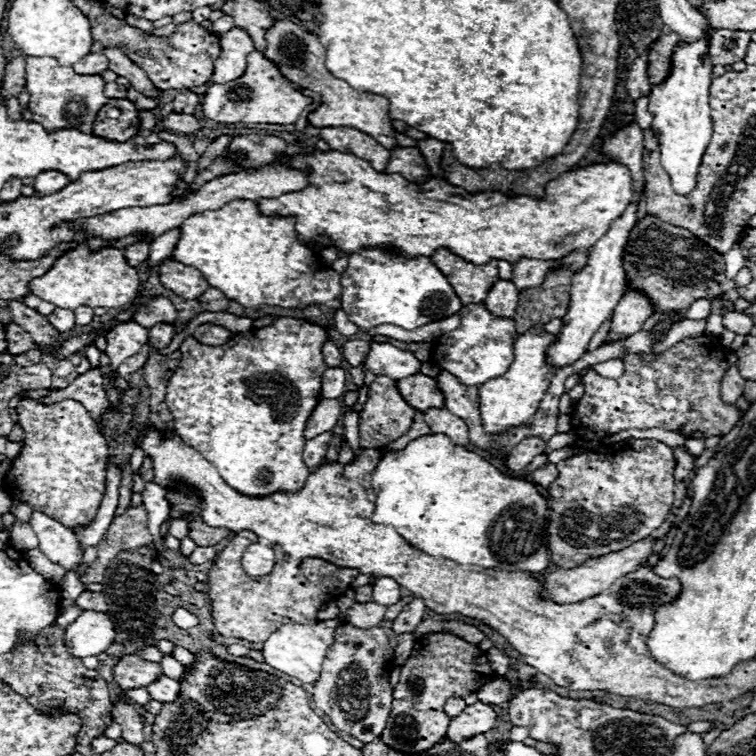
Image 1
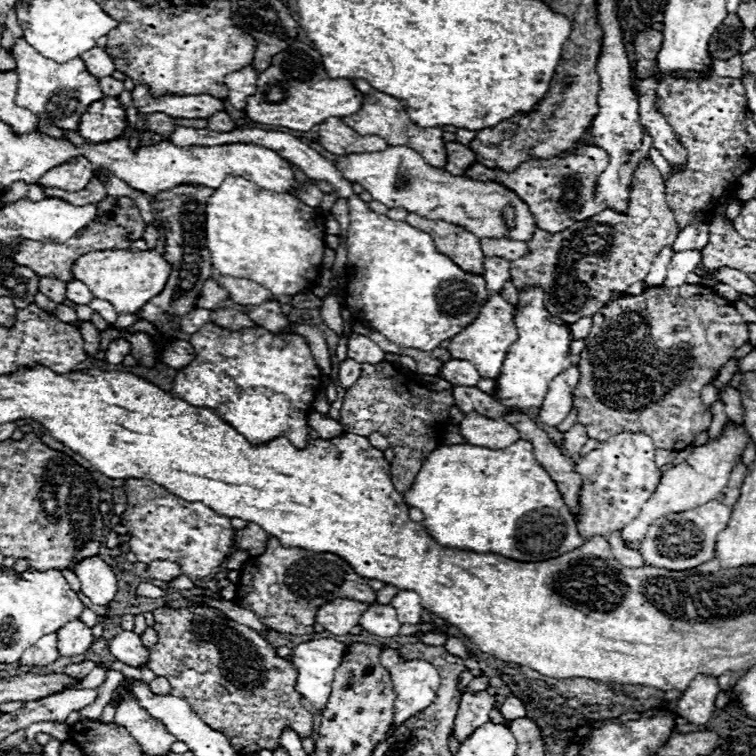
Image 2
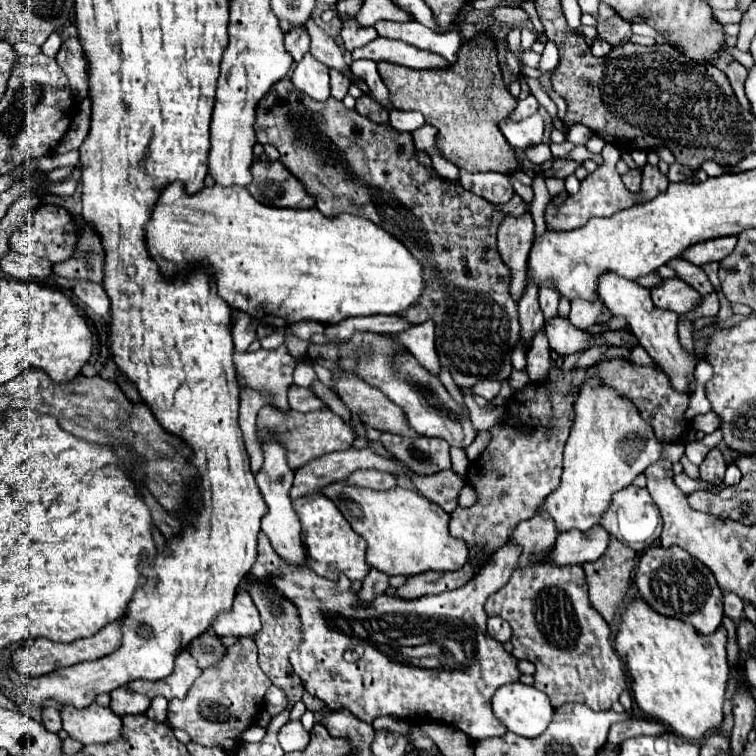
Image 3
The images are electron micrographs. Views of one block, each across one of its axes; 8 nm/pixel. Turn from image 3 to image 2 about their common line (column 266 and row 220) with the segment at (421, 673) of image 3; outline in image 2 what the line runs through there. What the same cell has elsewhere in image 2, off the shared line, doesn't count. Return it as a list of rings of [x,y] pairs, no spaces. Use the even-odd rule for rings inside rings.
[[[578,146],[572,150],[572,154],[564,158],[528,160],[528,162],[522,162],[512,172],[502,172],[498,168],[486,168],[476,162],[464,172],[464,176],[480,180],[480,182],[486,182],[486,180],[502,182],[506,188],[512,188],[522,200],[526,200],[526,204],[534,212],[534,218],[538,220],[538,228],[546,232],[560,232],[572,226],[572,222],[592,218],[608,208],[604,202],[600,204],[594,200],[598,174],[602,174],[606,166],[608,166],[608,156],[602,148]]]

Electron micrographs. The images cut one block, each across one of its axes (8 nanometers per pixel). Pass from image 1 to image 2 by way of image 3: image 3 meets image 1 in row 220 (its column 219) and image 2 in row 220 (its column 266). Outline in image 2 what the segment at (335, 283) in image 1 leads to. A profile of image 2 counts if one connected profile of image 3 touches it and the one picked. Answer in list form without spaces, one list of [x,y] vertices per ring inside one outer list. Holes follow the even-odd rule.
[[[228,176],[206,202],[206,244],[212,254],[212,268],[220,276],[258,282],[264,288],[270,288],[276,296],[298,294],[310,286],[322,270],[326,250],[324,220],[326,218],[318,208],[310,208],[290,194],[276,194],[248,182],[242,176]]]

